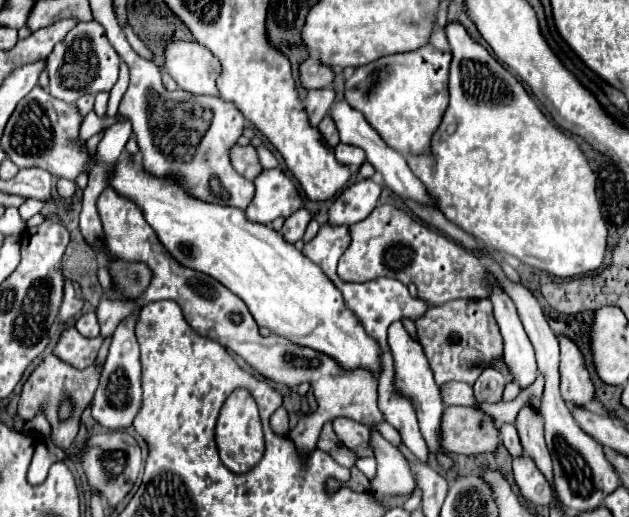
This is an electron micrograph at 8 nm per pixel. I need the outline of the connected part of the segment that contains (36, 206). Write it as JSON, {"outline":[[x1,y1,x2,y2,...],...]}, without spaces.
{"outline":[[28,198,22,206,20,206,20,216,24,218,24,220,28,220,28,218,32,218,34,214,38,214,40,210,42,210,42,206,44,204,40,204,38,200,32,200,32,198]]}

